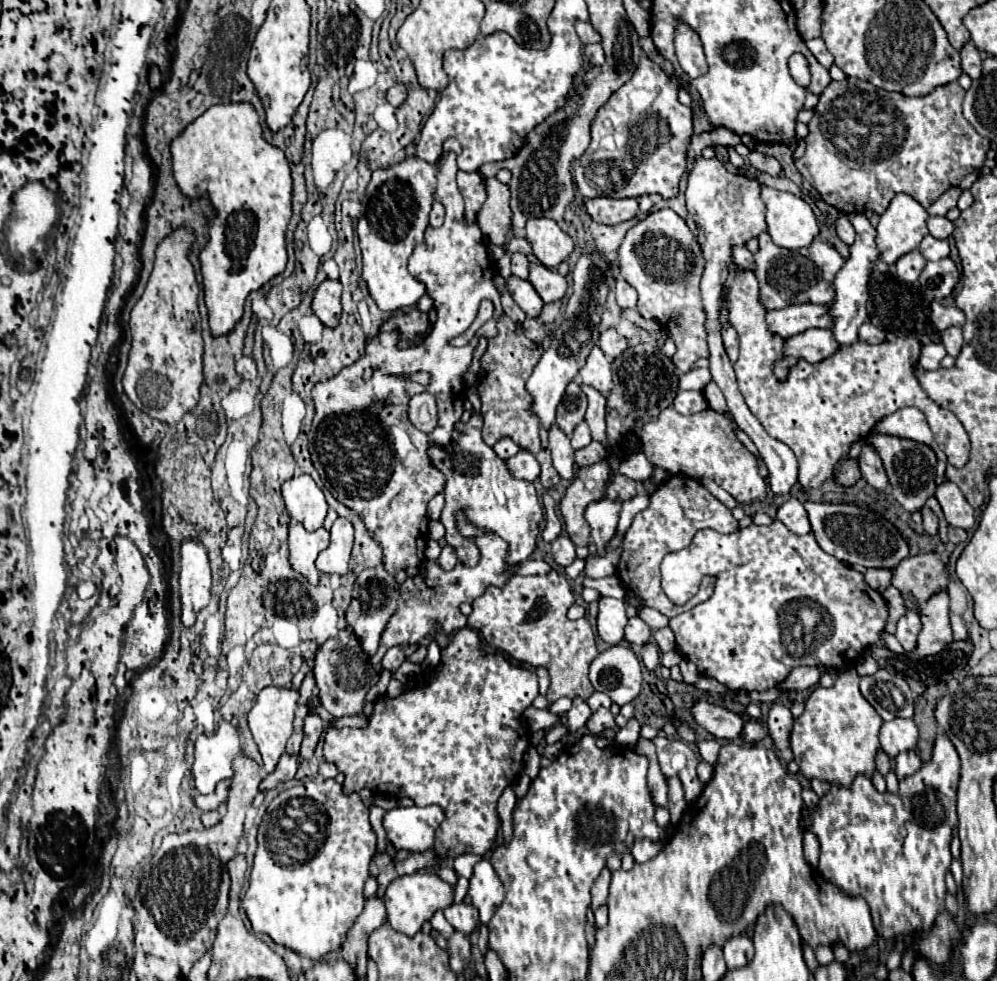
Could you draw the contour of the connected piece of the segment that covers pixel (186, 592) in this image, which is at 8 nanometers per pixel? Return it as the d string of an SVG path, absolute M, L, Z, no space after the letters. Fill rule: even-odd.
M183 541L181 545L181 603L183 625L191 627L197 613L211 599L211 571L207 551L199 541Z

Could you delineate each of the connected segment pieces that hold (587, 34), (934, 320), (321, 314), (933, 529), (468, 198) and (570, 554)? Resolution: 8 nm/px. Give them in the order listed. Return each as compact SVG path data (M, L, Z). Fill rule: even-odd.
M575 21L575 31L577 31L577 35L579 35L583 45L587 45L587 43L599 43L601 41L601 35L595 31L591 21Z
M932 301L930 304L930 321L934 328L939 331L945 331L947 327L963 327L965 323L965 313L956 306L945 306L938 301Z
M325 279L313 295L311 303L313 313L321 319L325 327L333 327L339 321L341 315L341 283Z
M929 507L921 509L921 515L923 515L923 527L925 527L925 531L927 531L929 535L935 535L935 533L937 533L937 523L939 523L937 515L935 515Z
M461 173L461 193L465 197L465 219L473 221L485 201L485 183L481 173Z
M559 535L551 543L551 547L553 547L553 559L559 565L567 567L567 565L571 565L575 561L575 545L573 545L573 541L567 535Z

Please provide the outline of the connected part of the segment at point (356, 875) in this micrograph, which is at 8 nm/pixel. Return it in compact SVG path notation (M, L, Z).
M335 779L322 783L308 781L304 787L305 797L319 804L327 799L329 837L323 833L317 839L307 837L301 849L299 845L289 843L289 831L277 827L275 819L265 817L257 835L249 889L241 905L255 933L265 933L275 943L285 945L303 957L321 959L329 951L341 947L349 925L353 925L363 909L363 885L369 877L369 863L377 849L377 839L369 823L369 809L357 793L343 795Z

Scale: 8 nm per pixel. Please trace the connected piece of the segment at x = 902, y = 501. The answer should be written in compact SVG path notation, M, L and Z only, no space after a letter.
M875 435L869 439L871 445L875 447L875 451L879 453L881 461L883 461L883 467L887 471L887 477L889 477L889 485L891 485L891 497L909 513L915 513L919 511L927 499L931 495L935 495L935 489L937 489L937 475L935 475L935 465L937 465L937 459L935 459L935 453L931 447L927 445L921 445L921 443L915 443L911 439L901 439L901 437L885 437L885 435Z

